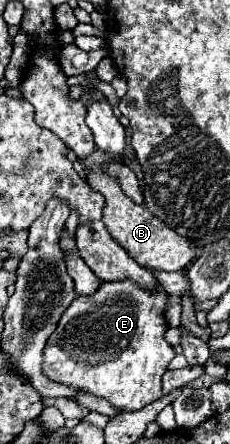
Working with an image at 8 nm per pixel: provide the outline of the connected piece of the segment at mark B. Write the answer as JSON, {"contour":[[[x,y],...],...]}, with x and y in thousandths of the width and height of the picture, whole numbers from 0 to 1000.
{"contour":[[[413,340],[404,349],[361,358],[361,372],[387,381],[378,408],[404,426],[422,426],[457,444],[457,471],[448,471],[448,502],[474,520],[474,529],[630,606],[691,606],[691,610],[787,610],[804,597],[822,597],[848,583],[848,565],[830,561],[822,543],[787,529],[770,529],[752,516],[717,511],[700,493],[683,493],[657,475],[639,475],[622,462],[578,457],[517,421],[517,412],[439,390],[439,372],[474,367],[474,349],[439,349]]]}

